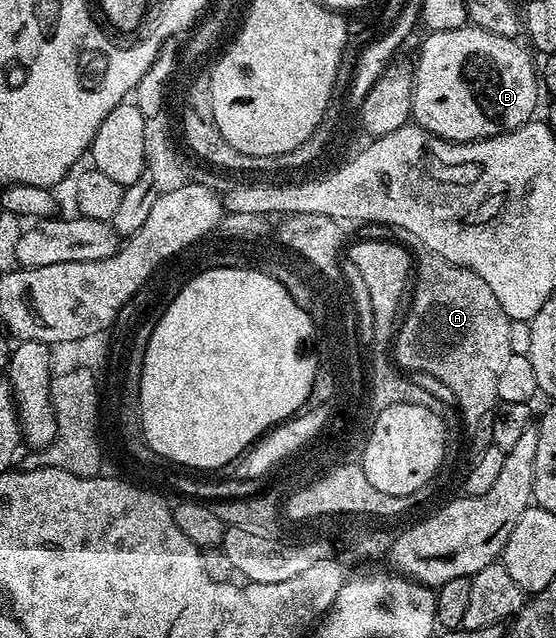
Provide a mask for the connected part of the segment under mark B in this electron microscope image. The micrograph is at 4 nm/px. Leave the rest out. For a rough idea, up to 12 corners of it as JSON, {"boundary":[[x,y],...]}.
{"boundary":[[485,31],[430,32],[412,120],[482,141],[534,120],[539,69],[493,69]]}

